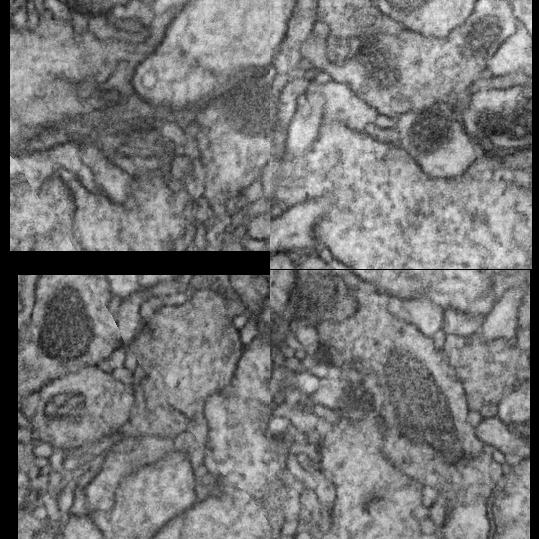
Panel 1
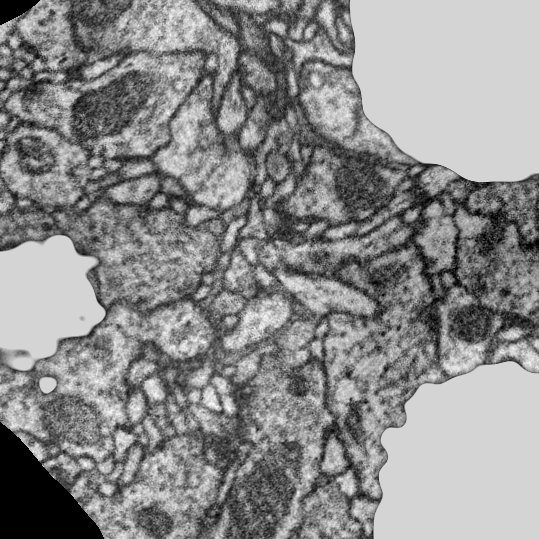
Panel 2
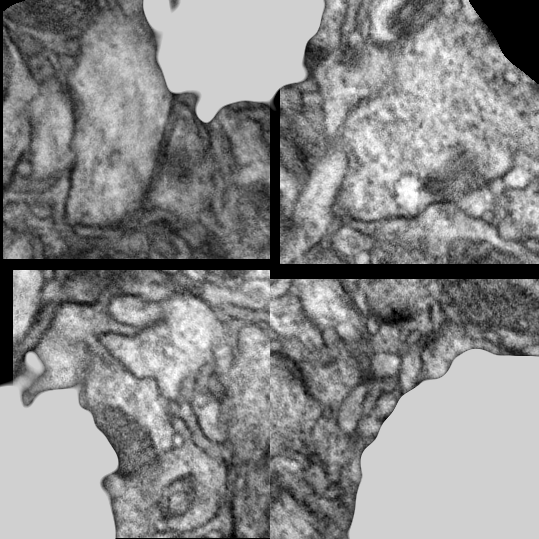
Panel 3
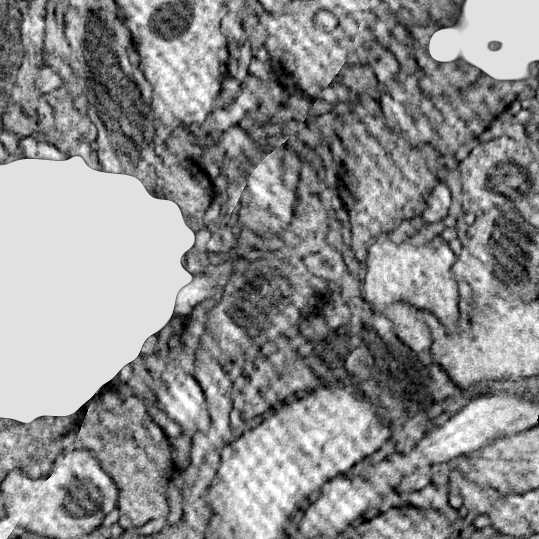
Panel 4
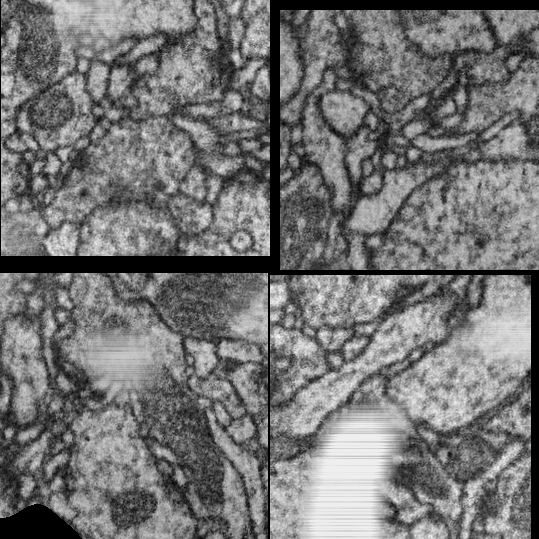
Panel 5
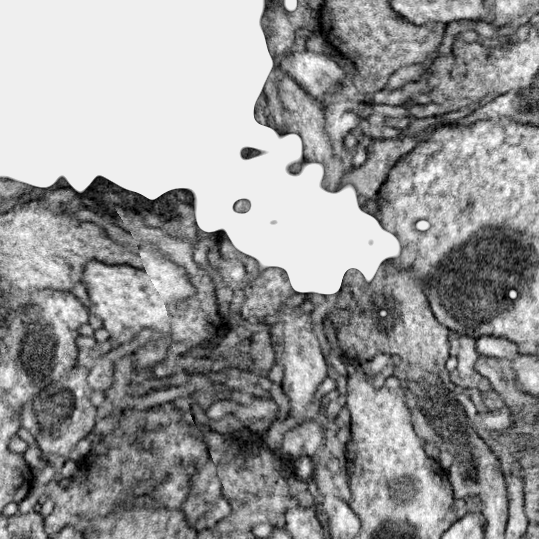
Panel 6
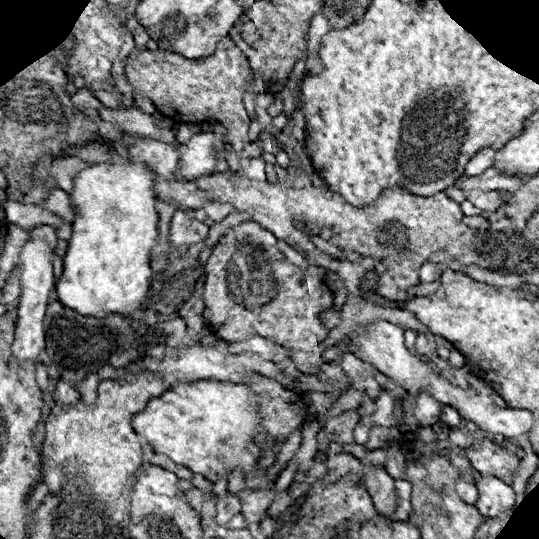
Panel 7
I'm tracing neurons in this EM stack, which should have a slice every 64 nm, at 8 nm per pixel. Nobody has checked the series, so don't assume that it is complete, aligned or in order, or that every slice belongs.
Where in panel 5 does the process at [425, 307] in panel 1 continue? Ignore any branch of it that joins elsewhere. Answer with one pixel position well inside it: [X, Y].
[204, 352]

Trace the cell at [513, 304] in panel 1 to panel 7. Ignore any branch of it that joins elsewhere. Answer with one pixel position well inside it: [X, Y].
[481, 160]

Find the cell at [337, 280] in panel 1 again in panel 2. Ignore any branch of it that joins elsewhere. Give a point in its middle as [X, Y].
[294, 344]

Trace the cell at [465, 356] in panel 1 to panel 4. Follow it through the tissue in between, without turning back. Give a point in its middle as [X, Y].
[70, 125]

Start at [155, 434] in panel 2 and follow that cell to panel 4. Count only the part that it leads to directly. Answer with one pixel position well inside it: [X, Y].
[273, 95]

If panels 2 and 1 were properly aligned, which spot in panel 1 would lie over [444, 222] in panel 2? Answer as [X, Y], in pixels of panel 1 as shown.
[332, 89]

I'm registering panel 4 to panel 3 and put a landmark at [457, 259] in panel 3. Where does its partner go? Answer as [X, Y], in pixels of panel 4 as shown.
[134, 154]

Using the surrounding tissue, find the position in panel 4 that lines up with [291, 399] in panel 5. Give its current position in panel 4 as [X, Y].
[486, 439]

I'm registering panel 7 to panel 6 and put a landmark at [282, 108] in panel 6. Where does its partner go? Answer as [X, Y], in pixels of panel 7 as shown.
[210, 203]

